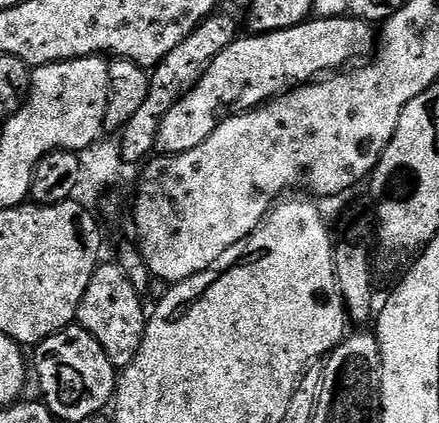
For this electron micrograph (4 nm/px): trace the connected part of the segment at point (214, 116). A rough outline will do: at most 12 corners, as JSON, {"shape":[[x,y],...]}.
{"shape":[[313,16],[239,36],[163,116],[165,156],[348,67],[375,34]]}

